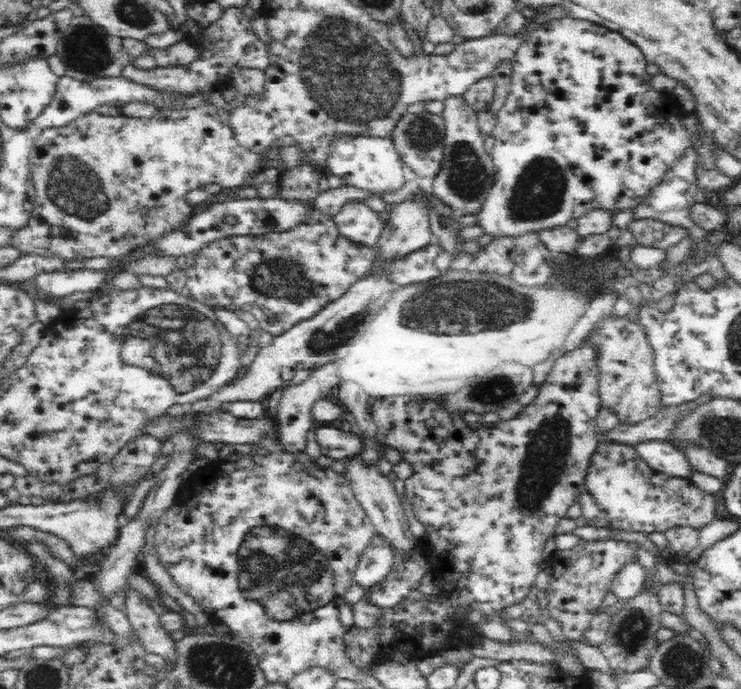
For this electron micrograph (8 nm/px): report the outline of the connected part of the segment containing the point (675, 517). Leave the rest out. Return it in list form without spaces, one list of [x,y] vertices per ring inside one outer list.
[[[599,443],[591,454],[585,476],[583,492],[578,496],[576,517],[598,533],[607,531],[618,536],[636,536],[657,542],[665,530],[675,526],[698,529],[721,515],[716,495],[705,489],[698,478],[676,477],[651,467],[635,450],[633,445],[622,443]]]

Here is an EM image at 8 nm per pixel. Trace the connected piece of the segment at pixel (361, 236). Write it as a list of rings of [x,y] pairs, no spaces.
[[[351,201],[333,219],[340,234],[368,247],[374,246],[384,225],[380,207],[368,201]]]

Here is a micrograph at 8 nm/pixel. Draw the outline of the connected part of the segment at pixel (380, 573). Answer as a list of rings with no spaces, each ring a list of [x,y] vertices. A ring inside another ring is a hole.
[[[376,534],[358,558],[357,568],[352,574],[352,586],[365,590],[388,578],[393,571],[396,557],[394,548]]]

